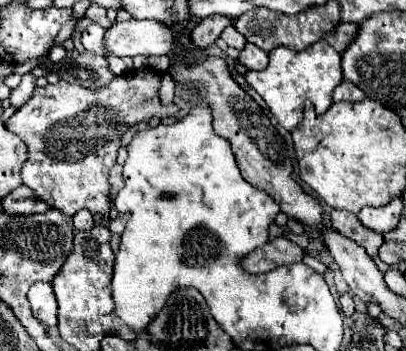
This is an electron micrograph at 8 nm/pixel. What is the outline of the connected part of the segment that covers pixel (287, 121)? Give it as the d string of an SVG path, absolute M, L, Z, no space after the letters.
M318 41L306 51L290 51L286 47L278 47L270 51L270 63L266 69L246 73L246 83L266 101L278 123L288 131L294 131L302 121L302 101L310 99L316 111L324 113L332 105L332 91L340 81L340 53L334 51L326 41Z

